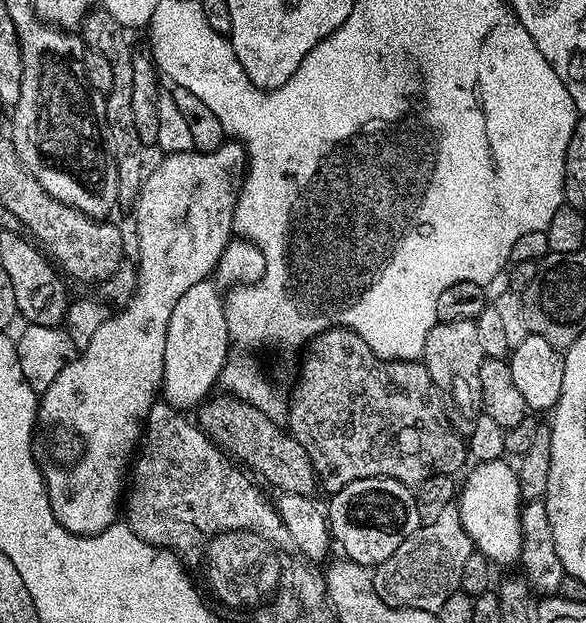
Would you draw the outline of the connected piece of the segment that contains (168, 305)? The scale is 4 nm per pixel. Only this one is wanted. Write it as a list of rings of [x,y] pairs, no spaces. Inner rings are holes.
[[[227,140],[218,150],[212,150],[206,154],[190,152],[187,154],[167,154],[160,159],[162,162],[157,167],[150,169],[145,175],[145,181],[141,184],[141,191],[137,194],[135,213],[137,212],[137,287],[132,298],[120,307],[118,312],[110,313],[106,321],[95,331],[95,336],[87,344],[85,349],[70,360],[47,390],[40,395],[37,404],[37,428],[33,439],[33,452],[37,456],[37,464],[41,467],[41,475],[45,481],[45,489],[49,492],[49,503],[53,514],[57,517],[57,523],[67,528],[73,534],[98,534],[108,528],[112,522],[118,521],[119,503],[123,498],[123,487],[127,482],[127,463],[134,457],[139,443],[143,437],[145,418],[153,403],[158,401],[161,394],[161,381],[163,380],[163,348],[167,344],[167,324],[171,320],[171,312],[175,309],[179,296],[191,288],[191,284],[199,284],[206,281],[216,271],[217,261],[234,237],[233,213],[237,203],[237,190],[229,170],[244,171],[247,166],[245,148],[236,140]]]

